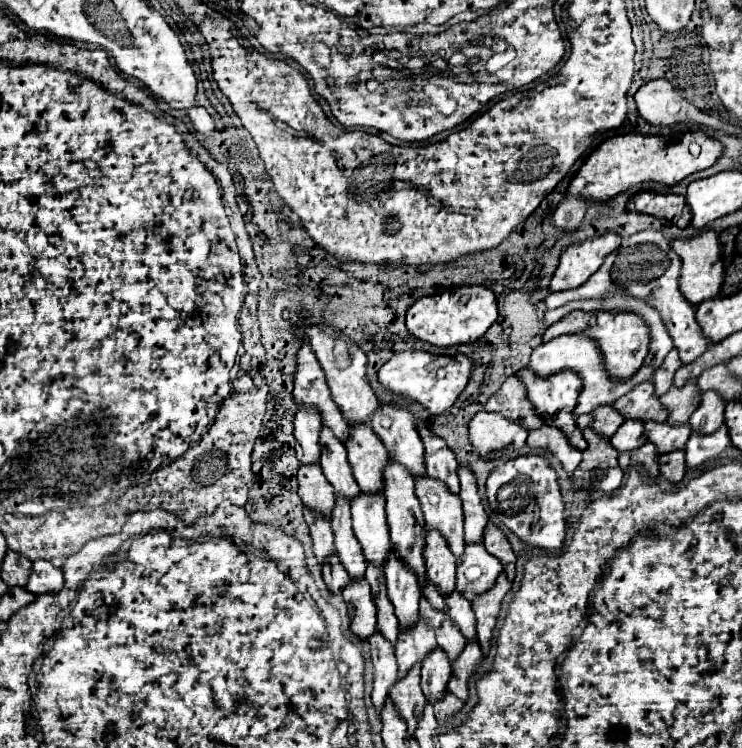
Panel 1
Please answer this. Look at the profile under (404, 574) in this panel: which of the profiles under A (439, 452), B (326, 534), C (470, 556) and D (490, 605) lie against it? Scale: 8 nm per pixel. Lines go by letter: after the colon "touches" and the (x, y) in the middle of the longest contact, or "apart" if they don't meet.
A: apart
B: apart
C: apart
D: apart

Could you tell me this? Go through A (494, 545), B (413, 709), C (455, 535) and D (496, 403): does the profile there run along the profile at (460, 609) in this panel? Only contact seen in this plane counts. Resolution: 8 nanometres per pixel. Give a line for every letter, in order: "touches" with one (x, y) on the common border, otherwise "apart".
A: apart
B: apart
C: apart
D: apart

